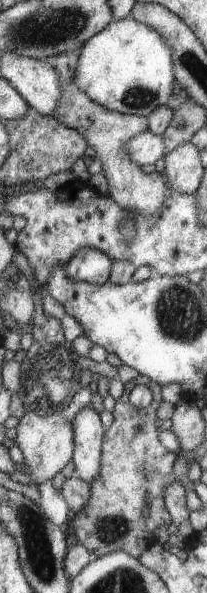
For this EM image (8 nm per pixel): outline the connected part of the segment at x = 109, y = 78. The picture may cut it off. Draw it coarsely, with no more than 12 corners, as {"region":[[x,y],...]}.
{"region":[[112,20],[73,81],[108,111],[147,117],[175,86],[155,28]]}

